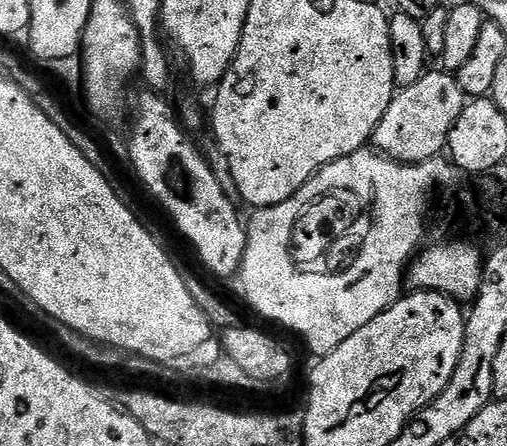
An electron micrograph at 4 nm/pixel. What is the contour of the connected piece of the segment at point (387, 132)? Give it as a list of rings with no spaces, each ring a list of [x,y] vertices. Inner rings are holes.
[[[443,70],[425,71],[414,86],[399,89],[393,95],[382,122],[374,130],[371,143],[382,156],[397,160],[399,164],[421,164],[435,160],[448,147],[448,135],[462,114],[466,97],[462,86],[458,86],[455,75]]]

